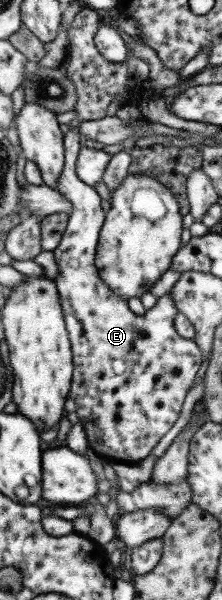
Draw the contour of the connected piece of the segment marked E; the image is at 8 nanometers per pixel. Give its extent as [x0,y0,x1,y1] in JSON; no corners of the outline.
[51,125,202,464]

